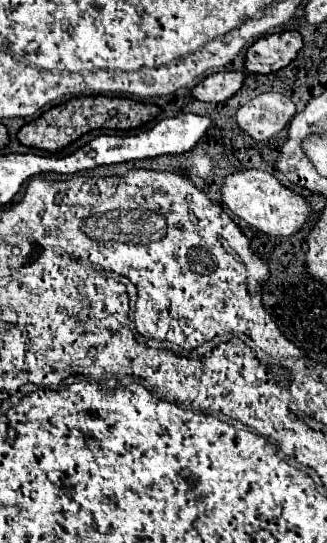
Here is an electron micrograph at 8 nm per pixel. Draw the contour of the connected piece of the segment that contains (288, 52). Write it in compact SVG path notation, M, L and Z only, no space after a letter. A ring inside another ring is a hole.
M279 32L259 38L245 56L245 70L251 74L271 74L287 66L301 50L299 32Z

